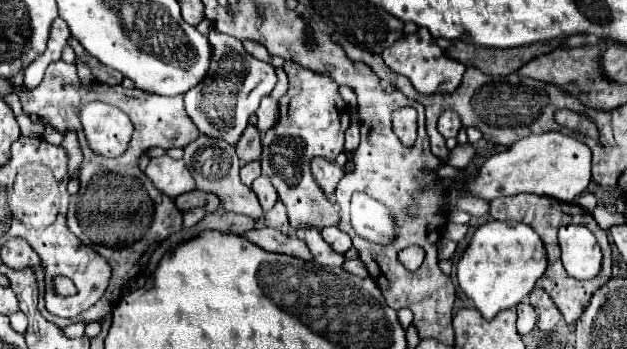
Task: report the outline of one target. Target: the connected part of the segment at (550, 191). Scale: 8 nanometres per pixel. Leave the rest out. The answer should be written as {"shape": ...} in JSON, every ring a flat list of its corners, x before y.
{"shape":[[549,131,541,135,529,135,517,141,507,151,489,157,475,175,475,179,459,183,459,189,449,187,447,209,451,211,455,209,455,201,461,195,461,191,469,191,471,195,481,197,485,201,493,201,497,197,509,197,517,193,535,193,535,195,545,195,573,203,575,197,587,189,589,181,591,181,591,149,575,137]]}

